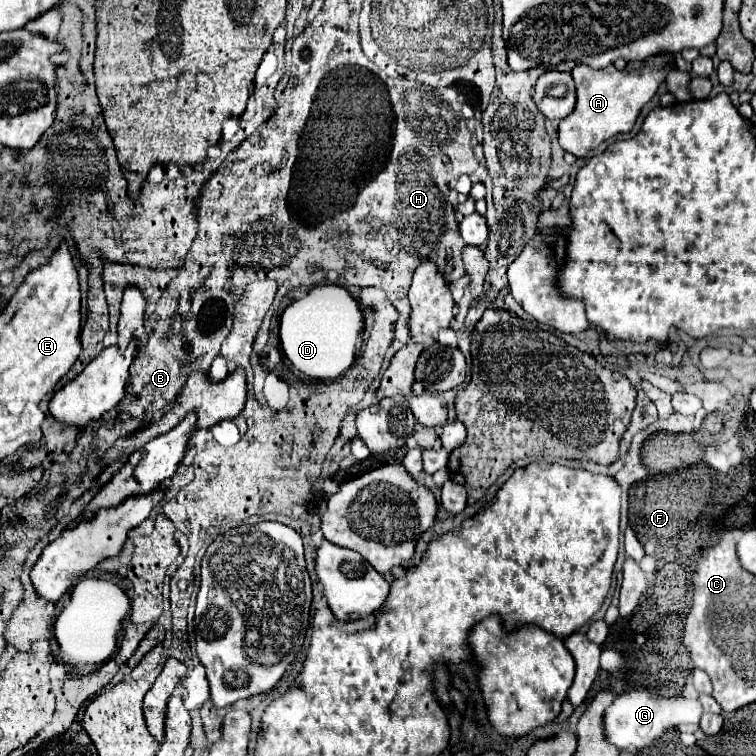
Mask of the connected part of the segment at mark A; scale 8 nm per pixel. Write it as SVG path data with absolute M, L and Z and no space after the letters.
M658 54L636 64L626 64L624 70L616 70L614 66L602 68L602 70L594 70L584 64L576 66L572 70L572 78L576 84L578 102L572 114L560 122L560 128L558 128L560 146L566 152L574 154L576 158L584 158L588 156L590 150L598 148L604 140L620 132L624 134L630 132L634 128L634 122L642 106L656 94L666 74L674 68L676 68L676 60L672 54Z

